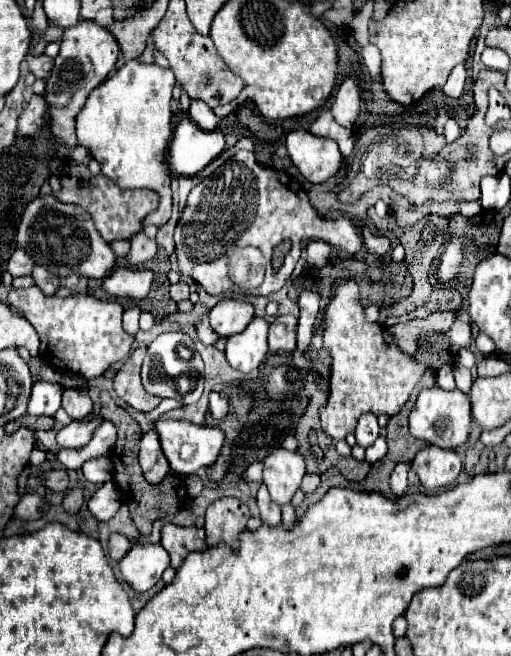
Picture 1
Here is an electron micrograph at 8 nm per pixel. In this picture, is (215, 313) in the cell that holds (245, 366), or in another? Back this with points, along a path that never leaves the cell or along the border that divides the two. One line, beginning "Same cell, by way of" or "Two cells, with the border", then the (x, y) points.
Two cells, with the border (227, 339), (234, 334), (243, 332), (245, 327), (252, 321), (252, 318), (255, 318), (255, 315)

